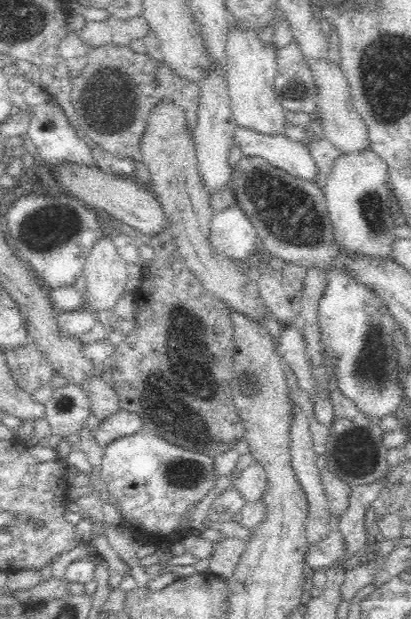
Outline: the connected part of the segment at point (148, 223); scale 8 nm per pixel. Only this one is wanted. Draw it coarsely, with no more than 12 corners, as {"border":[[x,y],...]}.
{"border":[[61,164],[67,194],[131,226],[140,240],[167,227],[156,197],[129,177]]}

